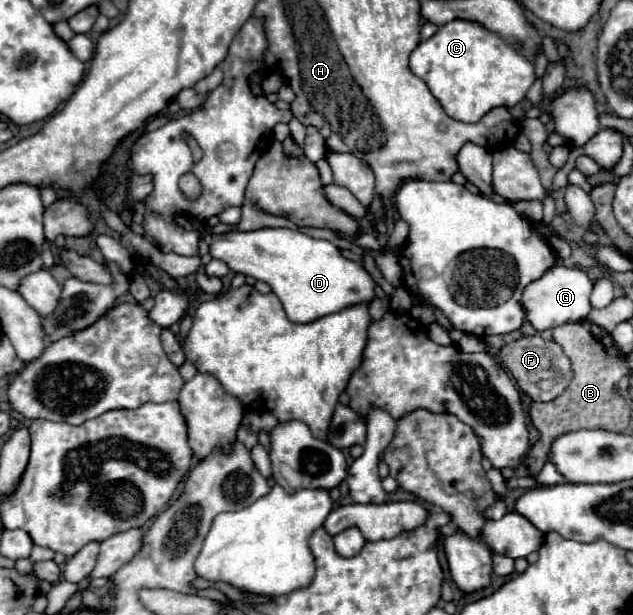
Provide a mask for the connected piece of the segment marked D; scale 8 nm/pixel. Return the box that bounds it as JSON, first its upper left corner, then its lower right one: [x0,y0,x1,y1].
[210,228,374,322]

